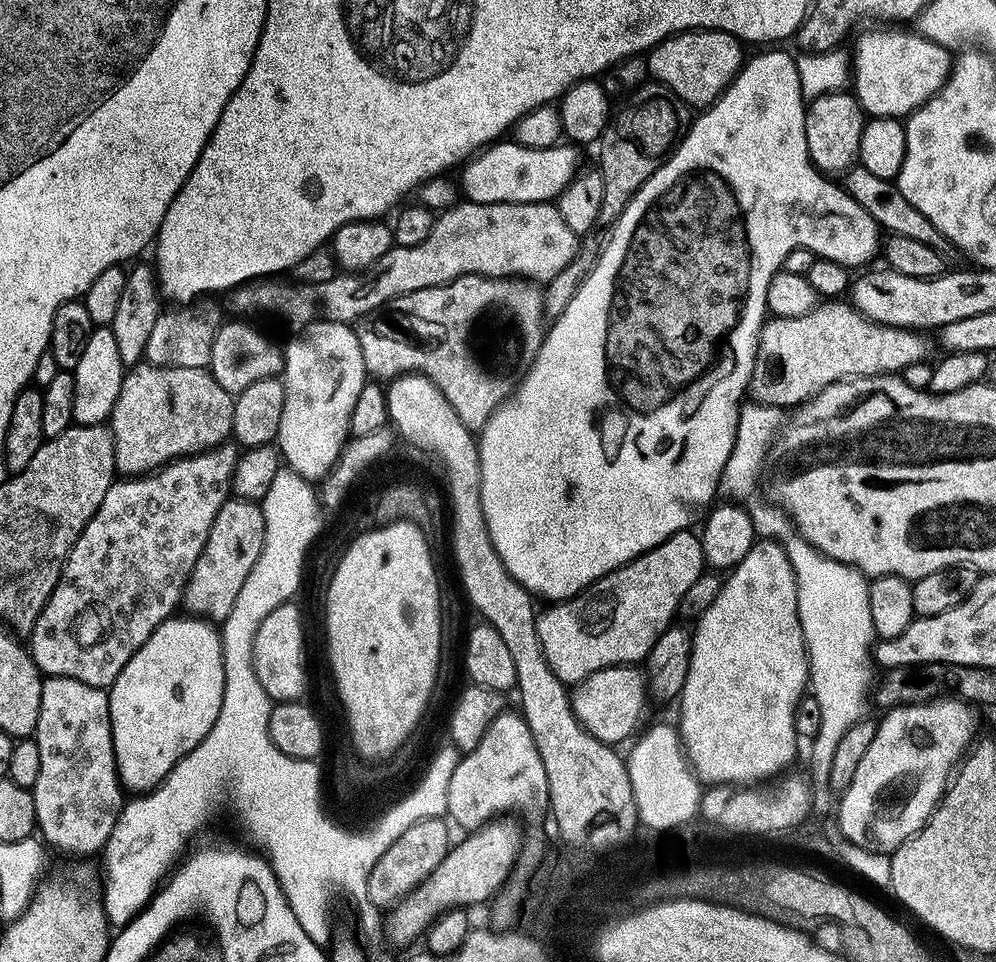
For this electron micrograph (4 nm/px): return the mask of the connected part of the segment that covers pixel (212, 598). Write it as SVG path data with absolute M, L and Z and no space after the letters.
M230 498L224 503L214 518L214 526L210 526L206 546L202 546L202 554L198 554L198 562L194 562L194 570L184 588L182 604L192 611L189 613L193 617L209 622L223 622L228 617L246 577L254 570L254 562L258 562L258 554L262 554L265 534L264 510L257 501Z

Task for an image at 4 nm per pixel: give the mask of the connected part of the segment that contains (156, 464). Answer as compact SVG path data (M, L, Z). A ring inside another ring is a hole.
M147 362L129 367L124 373L122 390L118 394L118 402L114 402L110 417L117 473L124 478L143 476L181 456L209 452L225 443L232 436L235 405L234 397L218 386L208 368L171 368Z

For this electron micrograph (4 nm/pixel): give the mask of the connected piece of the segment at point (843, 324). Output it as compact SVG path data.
M824 302L812 312L807 312L798 317L772 316L771 318L765 319L762 330L760 331L760 341L756 347L756 370L750 388L753 393L756 391L755 399L759 401L759 403L770 404L773 408L779 408L781 410L787 410L787 408L792 410L803 404L805 400L811 400L812 397L818 395L823 388L826 388L839 380L853 380L856 376L887 376L889 374L900 374L903 373L904 369L921 363L921 361L927 357L924 355L928 352L928 344L920 336L923 335L916 330L891 328L885 324L876 324L872 320L867 320L861 312L856 311L851 303L848 302Z

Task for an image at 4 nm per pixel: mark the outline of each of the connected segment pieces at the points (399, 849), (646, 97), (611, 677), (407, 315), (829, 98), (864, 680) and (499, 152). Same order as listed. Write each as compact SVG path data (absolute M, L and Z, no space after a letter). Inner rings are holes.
M437 818L410 826L410 830L406 830L406 834L397 838L390 850L386 850L382 858L378 858L374 870L370 870L366 877L366 900L369 905L377 909L391 909L393 904L397 904L408 892L417 888L440 865L450 847L448 828L444 822Z
M649 82L627 93L623 97L624 105L620 108L620 113L615 113L611 117L614 121L614 138L618 138L620 146L630 146L638 152L638 156L652 160L656 169L663 166L669 156L675 152L678 145L683 142L685 136L674 132L676 128L690 128L689 105L678 98L664 84L659 82Z
M635 665L606 667L584 679L571 689L572 713L580 719L584 729L609 746L627 738L634 731L648 703L647 677Z
M459 276L457 280L451 280L448 284L434 286L426 290L418 290L417 292L394 298L390 303L384 304L381 308L376 308L374 311L367 312L365 316L360 317L359 320L355 321L354 329L357 338L361 342L362 354L364 355L364 370L369 377L391 382L396 377L405 374L428 376L440 387L442 394L446 394L450 406L454 406L458 418L462 418L462 422L466 427L479 430L496 413L497 408L516 391L524 373L536 361L536 355L546 335L544 293L539 283L515 276Z
M851 91L827 92L811 97L804 117L806 118L806 146L812 164L825 174L843 174L860 159L862 130L866 113Z
M752 492L746 501L750 522L754 522L757 537L774 540L786 550L790 566L796 575L796 597L800 611L800 625L804 631L804 646L808 649L808 678L810 694L818 702L820 729L810 737L812 744L813 789L827 793L830 762L842 734L850 730L865 715L864 699L870 696L868 683L873 683L874 633L870 618L869 581L863 572L822 555L814 545L804 541L804 535L792 523L787 512L763 495Z
M504 138L481 148L459 169L458 188L463 199L470 204L552 202L564 191L581 167L580 156L575 151L579 152L568 142L555 144L553 148L546 150L534 150L530 146L517 144L511 138Z

